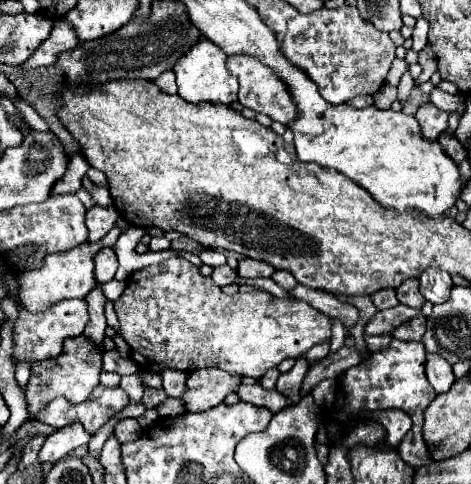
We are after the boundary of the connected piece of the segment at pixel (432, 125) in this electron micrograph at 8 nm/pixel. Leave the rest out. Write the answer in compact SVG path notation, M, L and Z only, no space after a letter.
M432 102L422 104L420 110L416 112L416 120L422 126L422 136L428 140L438 140L438 136L446 130L446 122L448 122L448 114L438 110Z

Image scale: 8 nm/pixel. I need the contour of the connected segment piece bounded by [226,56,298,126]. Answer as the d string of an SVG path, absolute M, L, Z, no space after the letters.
M228 56L226 68L240 82L238 102L244 108L252 108L254 112L262 112L284 126L288 126L292 120L296 120L296 116L298 116L296 100L292 100L292 96L288 96L288 86L280 80L280 76L276 76L276 72L272 72L272 68L268 68L266 64L260 64L260 60L256 60L254 56Z

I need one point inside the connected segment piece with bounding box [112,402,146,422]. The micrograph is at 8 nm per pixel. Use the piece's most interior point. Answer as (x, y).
(134, 410)

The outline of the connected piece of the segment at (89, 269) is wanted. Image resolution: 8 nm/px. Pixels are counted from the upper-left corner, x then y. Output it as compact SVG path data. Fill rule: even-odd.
M112 228L98 242L84 242L72 250L48 254L44 258L44 266L40 270L32 270L32 272L22 274L20 296L18 296L22 306L30 312L42 312L44 308L48 308L48 306L52 306L64 298L86 298L88 292L92 292L98 286L98 282L94 278L94 256L96 256L96 252L106 248L106 246L114 246L118 236L120 236L120 230Z

